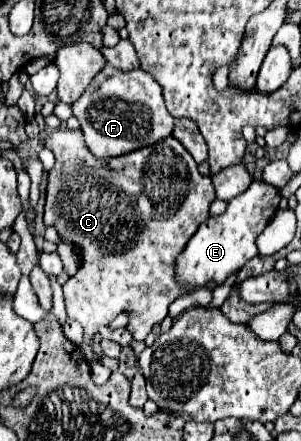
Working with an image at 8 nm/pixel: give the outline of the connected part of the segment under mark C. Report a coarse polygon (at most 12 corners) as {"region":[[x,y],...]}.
{"region":[[55,129],[45,225],[81,253],[85,329],[144,341],[189,293],[175,257],[211,179],[175,137],[97,159]]}

